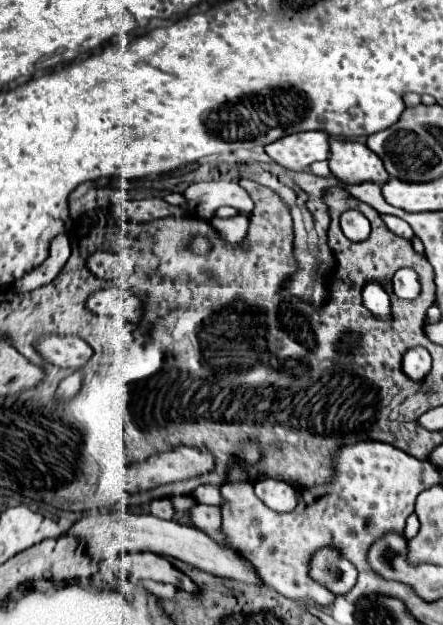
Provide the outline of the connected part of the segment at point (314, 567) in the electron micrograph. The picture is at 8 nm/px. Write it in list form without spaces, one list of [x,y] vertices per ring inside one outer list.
[[[323,547],[309,559],[309,577],[325,585],[335,595],[345,595],[357,583],[357,569],[337,549]]]

